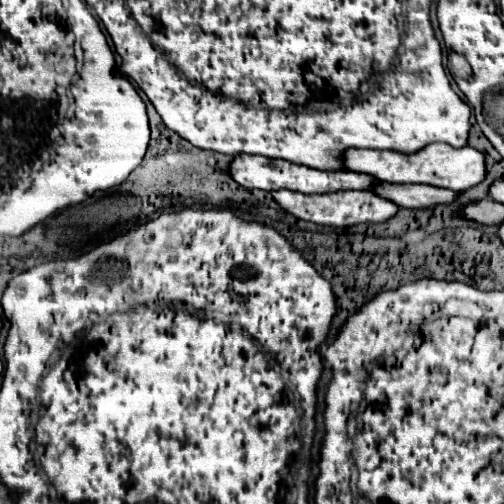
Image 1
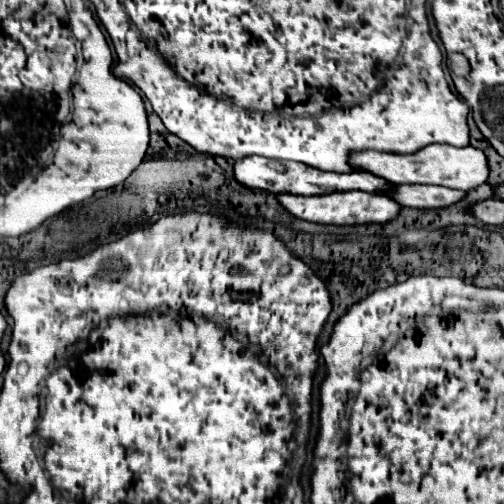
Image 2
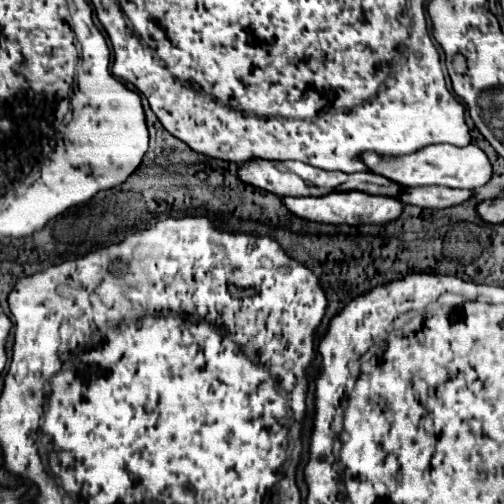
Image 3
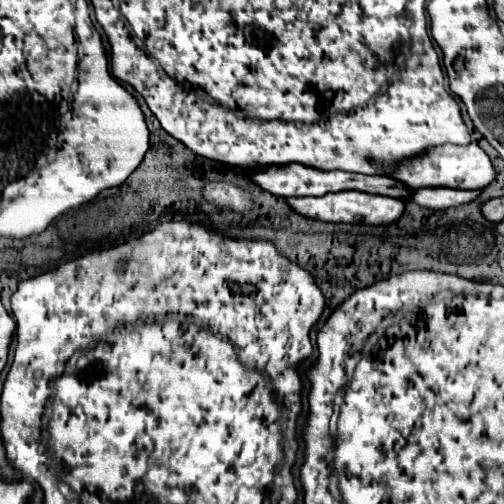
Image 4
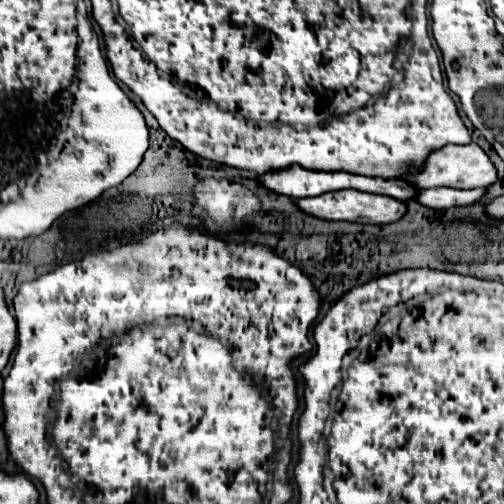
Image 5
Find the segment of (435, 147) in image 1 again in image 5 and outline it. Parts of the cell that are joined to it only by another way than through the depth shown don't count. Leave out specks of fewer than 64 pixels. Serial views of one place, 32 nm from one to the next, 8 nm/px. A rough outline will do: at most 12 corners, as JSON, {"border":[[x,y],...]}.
{"border":[[474,142],[446,144],[422,172],[416,188],[488,188],[494,164]]}

